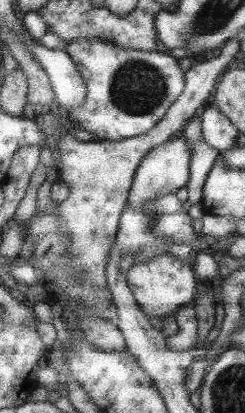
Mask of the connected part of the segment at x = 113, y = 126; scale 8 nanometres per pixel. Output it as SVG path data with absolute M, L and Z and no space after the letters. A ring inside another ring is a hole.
M83 38L65 49L72 54L89 86L85 103L69 110L69 114L96 140L122 141L149 133L186 92L187 73L171 54L116 46L105 38Z

